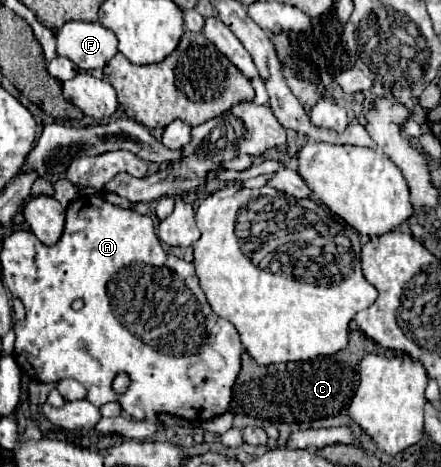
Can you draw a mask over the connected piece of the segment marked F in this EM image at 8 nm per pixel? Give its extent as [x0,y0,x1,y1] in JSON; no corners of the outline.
[57,21,117,69]

